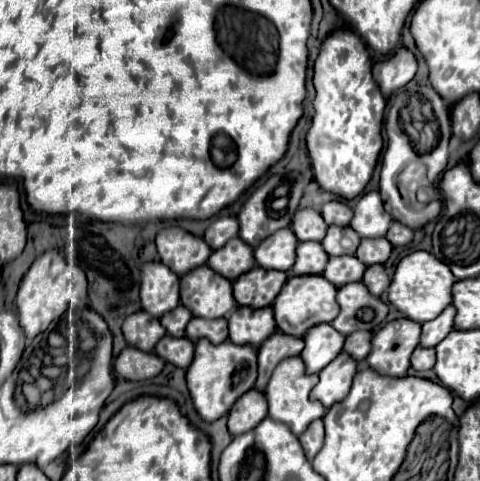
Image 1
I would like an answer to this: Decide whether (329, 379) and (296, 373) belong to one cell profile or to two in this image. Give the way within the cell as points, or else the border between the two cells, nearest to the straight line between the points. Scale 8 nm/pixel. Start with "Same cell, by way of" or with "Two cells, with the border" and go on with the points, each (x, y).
Two cells, with the border (319, 374), (319, 380), (317, 380), (317, 385), (313, 390), (313, 396), (320, 401), (327, 412)

